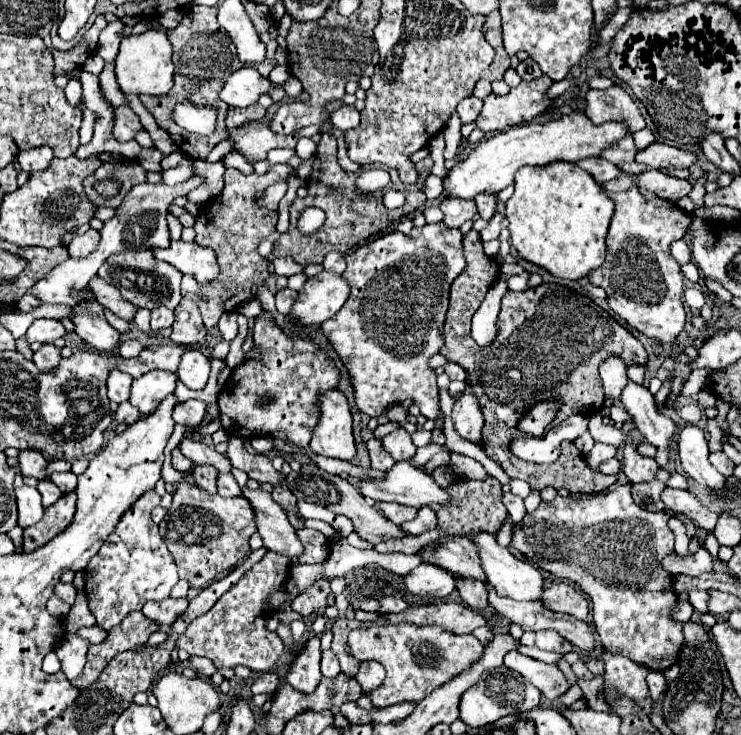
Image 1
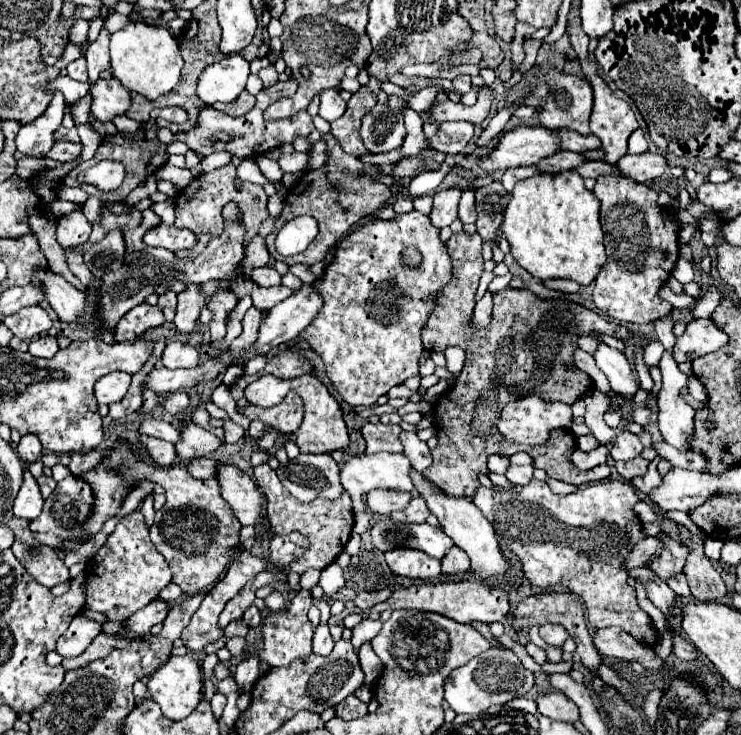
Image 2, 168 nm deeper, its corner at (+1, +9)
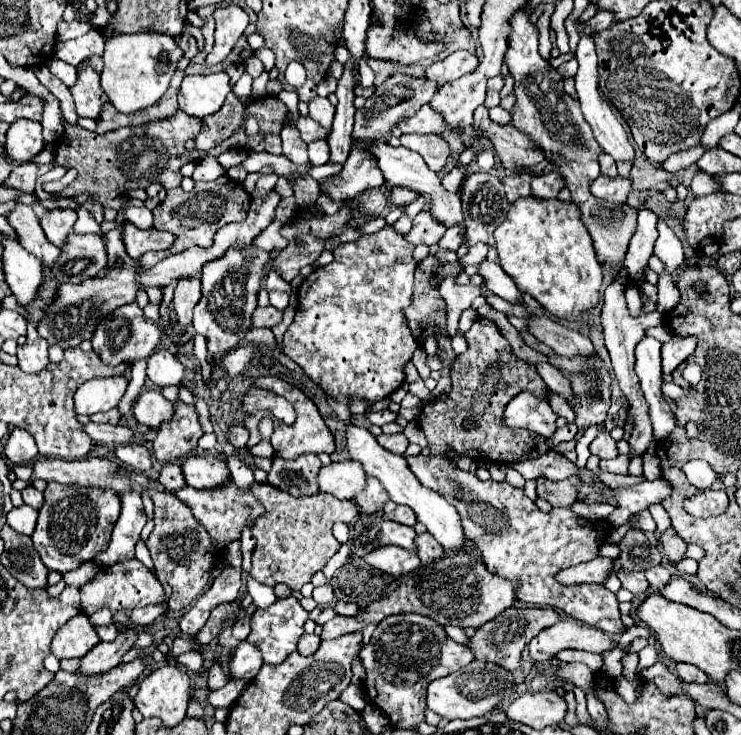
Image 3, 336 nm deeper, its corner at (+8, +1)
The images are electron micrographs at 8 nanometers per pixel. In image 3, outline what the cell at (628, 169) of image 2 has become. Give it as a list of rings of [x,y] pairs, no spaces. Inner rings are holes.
[[[598,176],[592,186],[590,186],[590,192],[594,192],[594,196],[602,198],[602,200],[608,200],[608,202],[626,202],[628,194],[632,190],[632,180],[630,178],[624,178],[624,176]]]

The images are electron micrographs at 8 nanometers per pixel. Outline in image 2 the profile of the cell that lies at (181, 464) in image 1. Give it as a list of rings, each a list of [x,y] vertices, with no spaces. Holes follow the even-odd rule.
[[[141,436],[139,438],[141,448],[145,450],[145,454],[149,454],[153,458],[153,462],[161,464],[161,466],[171,466],[173,460],[177,458],[173,444],[159,440],[159,438],[149,438],[149,436]]]

